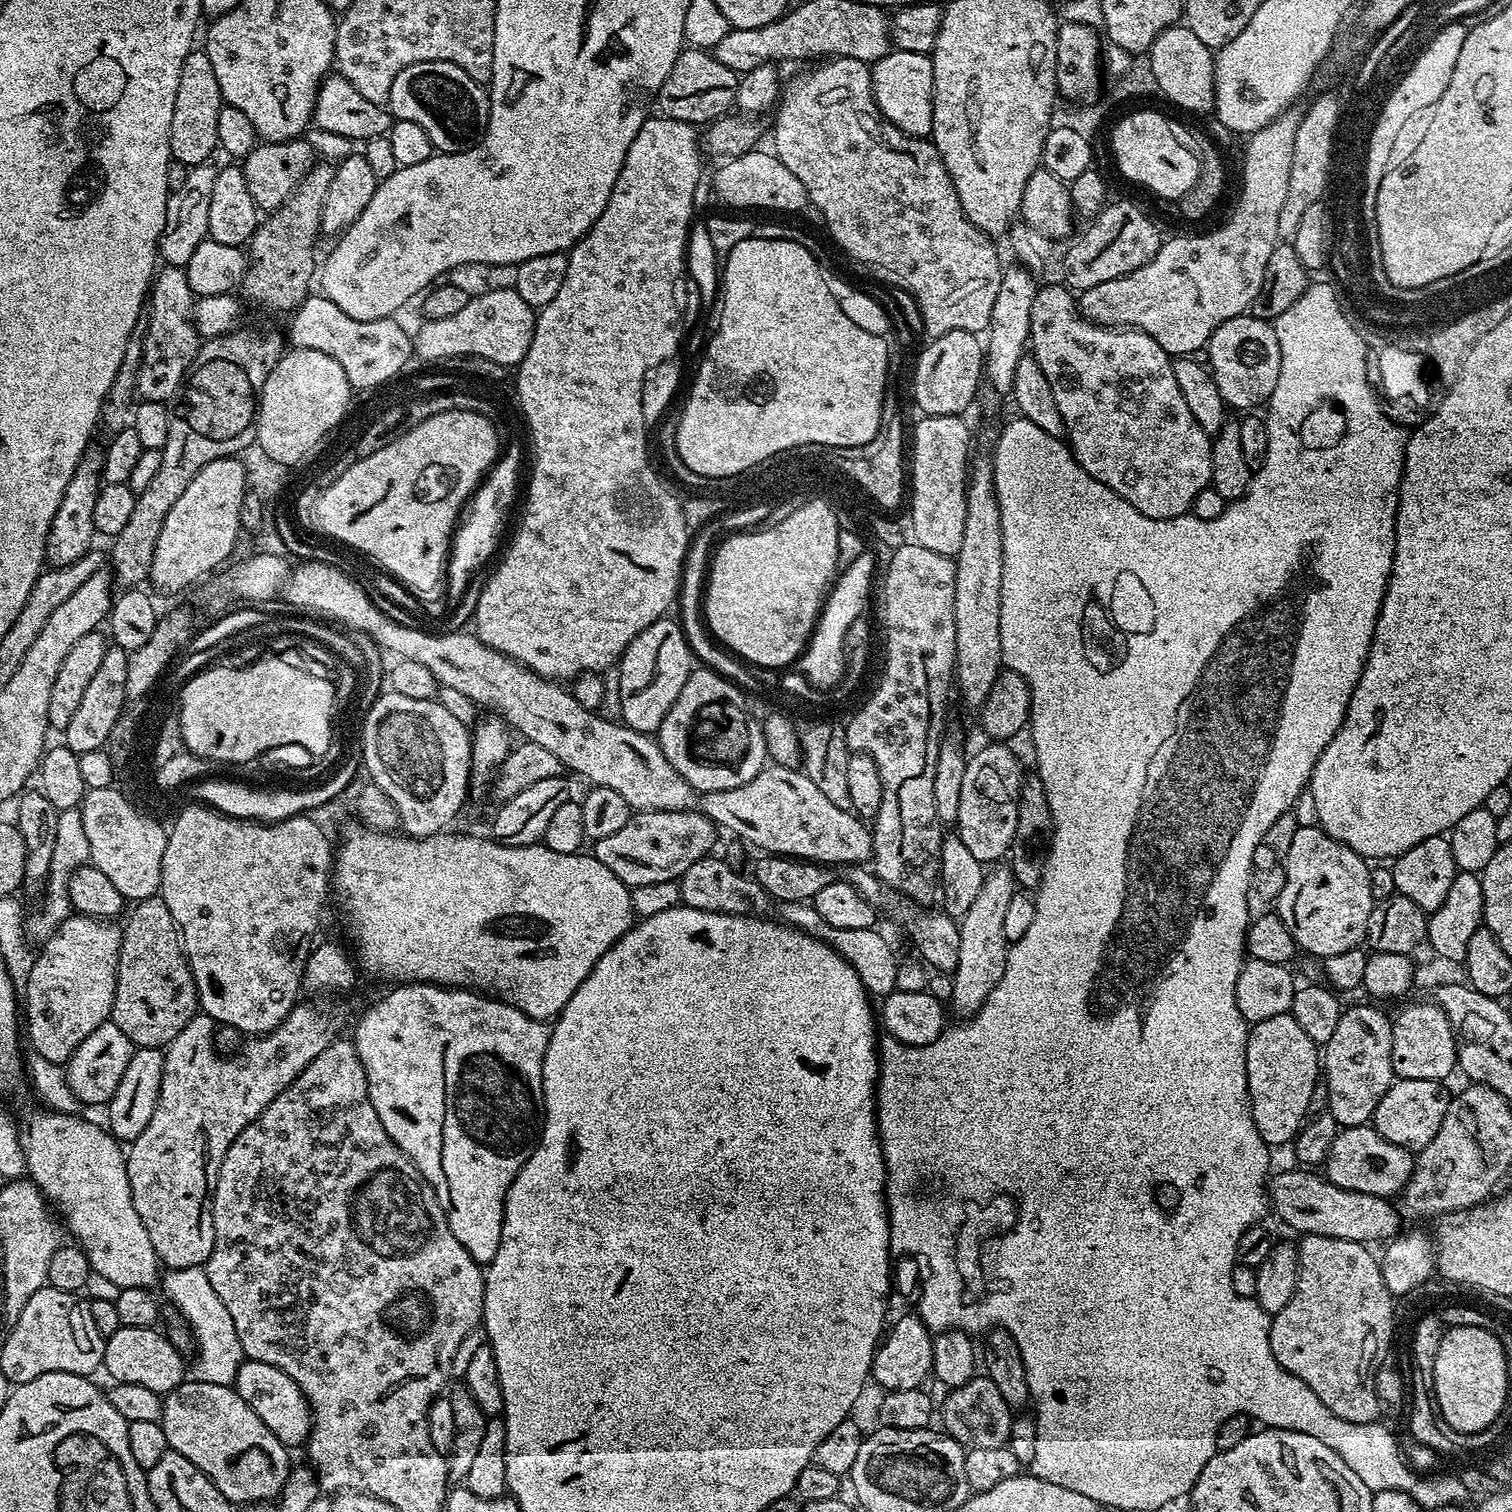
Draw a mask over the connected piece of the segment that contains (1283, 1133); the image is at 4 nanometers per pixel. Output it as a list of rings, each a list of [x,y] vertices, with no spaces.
[[[1292,1015],[1266,1018],[1266,1022],[1251,1025],[1246,1046],[1246,1074],[1248,1075],[1248,1102],[1252,1105],[1254,1126],[1258,1126],[1258,1134],[1269,1146],[1276,1144],[1291,1145],[1296,1133],[1304,1127],[1307,1117],[1307,1106],[1310,1094],[1313,1093],[1314,1082],[1322,1076],[1322,1056],[1318,1046],[1310,1042],[1310,1037],[1294,1022]]]

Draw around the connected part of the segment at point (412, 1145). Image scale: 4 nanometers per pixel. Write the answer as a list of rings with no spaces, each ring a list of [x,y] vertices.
[[[401,984],[391,989],[373,1008],[368,1008],[356,1024],[354,1043],[358,1058],[366,1070],[368,1097],[378,1110],[378,1118],[390,1134],[392,1141],[412,1160],[427,1184],[435,1190],[435,1196],[444,1210],[451,1233],[474,1260],[484,1266],[492,1262],[501,1241],[501,1228],[504,1221],[506,1194],[522,1166],[536,1148],[538,1133],[544,1115],[544,1091],[542,1090],[542,1062],[546,1058],[546,1046],[550,1042],[551,1027],[543,1020],[530,1018],[522,1010],[504,1000],[498,1000],[466,988],[446,988],[438,984]]]

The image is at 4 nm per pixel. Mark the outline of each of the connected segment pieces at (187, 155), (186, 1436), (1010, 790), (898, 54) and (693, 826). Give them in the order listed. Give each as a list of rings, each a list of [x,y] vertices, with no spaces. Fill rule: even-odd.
[[[202,50],[186,54],[182,62],[182,74],[178,78],[178,98],[174,98],[174,122],[170,122],[170,150],[172,158],[189,166],[211,161],[212,151],[218,148],[218,114],[222,107],[222,97],[218,78],[214,78],[214,65]]]
[[[188,1378],[172,1392],[163,1393],[162,1399],[164,1405],[159,1422],[166,1434],[169,1449],[182,1454],[182,1458],[190,1458],[190,1462],[194,1462],[194,1466],[198,1466],[198,1470],[202,1470],[202,1474],[206,1474],[233,1505],[272,1502],[281,1495],[290,1471],[289,1449],[278,1442],[278,1438],[270,1434],[266,1422],[262,1422],[262,1418],[258,1418],[258,1414],[254,1414],[246,1402],[242,1402],[235,1387]]]
[[[988,742],[985,745],[985,748],[969,755],[954,828],[962,842],[966,842],[966,850],[970,850],[970,854],[974,854],[974,858],[978,858],[981,864],[988,866],[1003,861],[1000,859],[1009,855],[1014,830],[1018,826],[1018,798],[1025,772],[1019,758],[1008,749],[1007,743]]]
[[[889,50],[881,60],[871,65],[872,89],[876,105],[885,120],[908,136],[928,138],[932,135],[932,58],[926,52]]]
[[[636,810],[626,826],[607,838],[595,841],[590,854],[629,889],[634,889],[679,878],[686,870],[690,870],[690,866],[694,866],[694,862],[715,849],[712,847],[716,844],[716,832],[717,825],[700,810]]]

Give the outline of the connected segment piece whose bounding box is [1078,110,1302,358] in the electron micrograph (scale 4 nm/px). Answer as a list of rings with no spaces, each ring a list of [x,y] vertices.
[[[1296,110],[1282,112],[1262,130],[1247,137],[1248,145],[1244,148],[1244,189],[1240,192],[1240,201],[1237,202],[1228,224],[1206,233],[1205,236],[1176,236],[1173,240],[1165,239],[1160,245],[1158,254],[1154,254],[1154,258],[1146,262],[1146,266],[1138,266],[1138,270],[1134,270],[1129,276],[1110,278],[1110,282],[1102,282],[1098,286],[1083,289],[1079,293],[1080,300],[1078,296],[1080,315],[1093,324],[1104,325],[1105,328],[1136,328],[1142,334],[1150,334],[1150,338],[1154,338],[1154,342],[1158,342],[1158,346],[1162,346],[1162,350],[1166,350],[1173,358],[1196,354],[1199,348],[1201,351],[1207,345],[1208,339],[1214,334],[1214,330],[1218,330],[1218,326],[1222,326],[1222,322],[1235,316],[1245,315],[1251,309],[1258,290],[1262,290],[1262,274],[1266,274],[1266,262],[1278,243],[1278,214],[1282,214],[1282,202],[1286,202],[1286,190],[1290,187],[1290,166],[1294,162],[1294,134],[1298,130],[1301,117],[1301,113],[1299,111],[1296,113]]]

